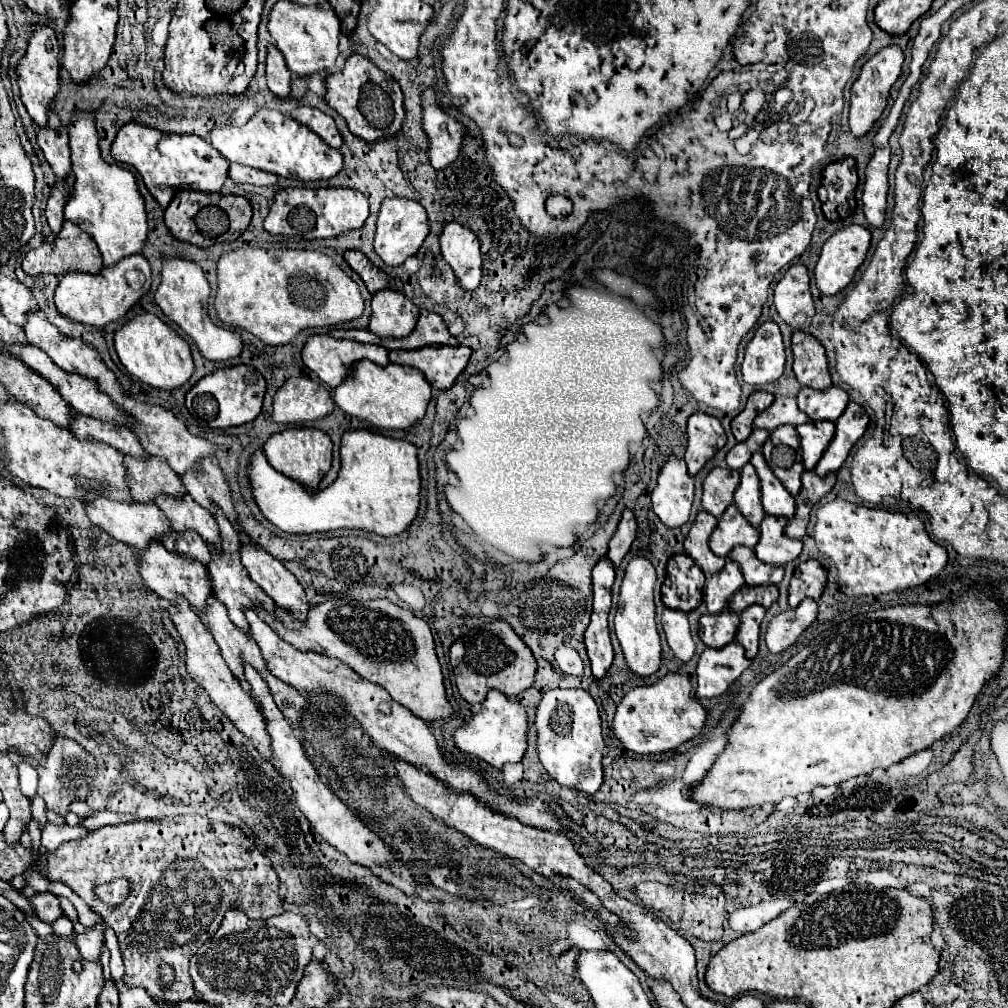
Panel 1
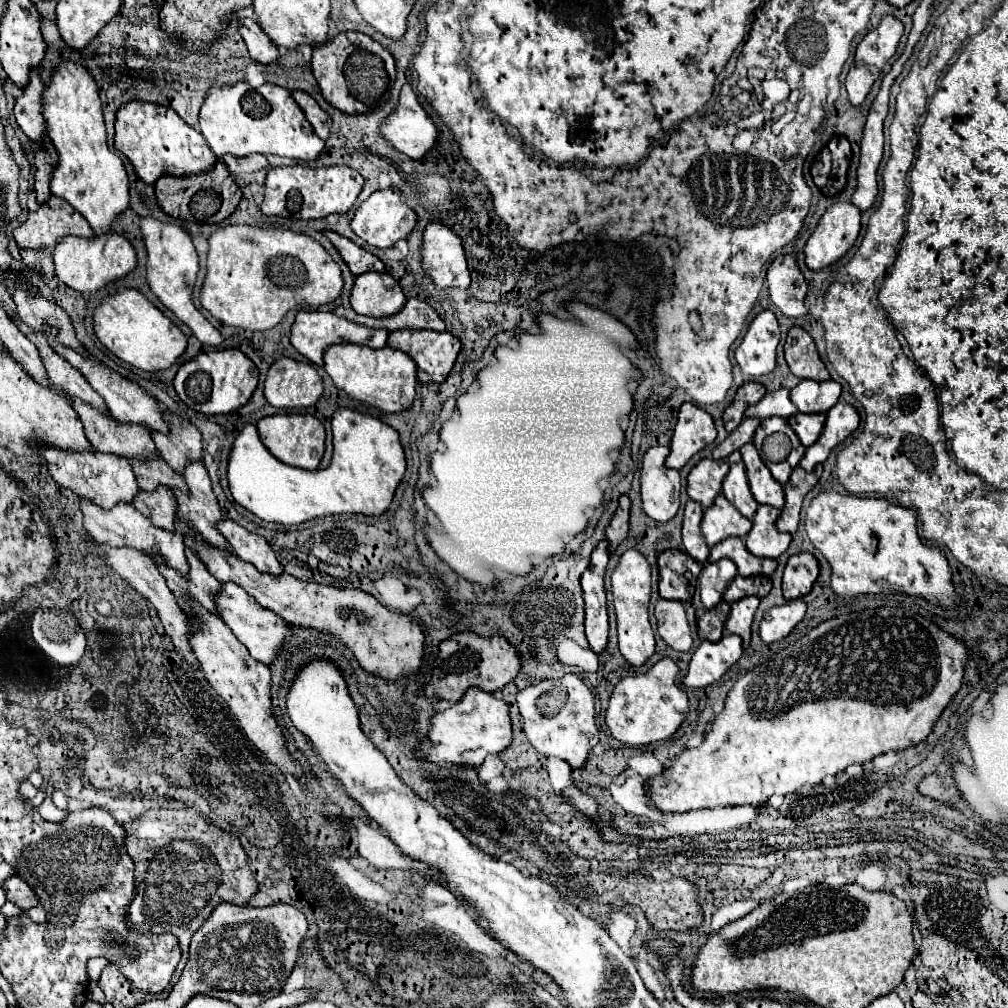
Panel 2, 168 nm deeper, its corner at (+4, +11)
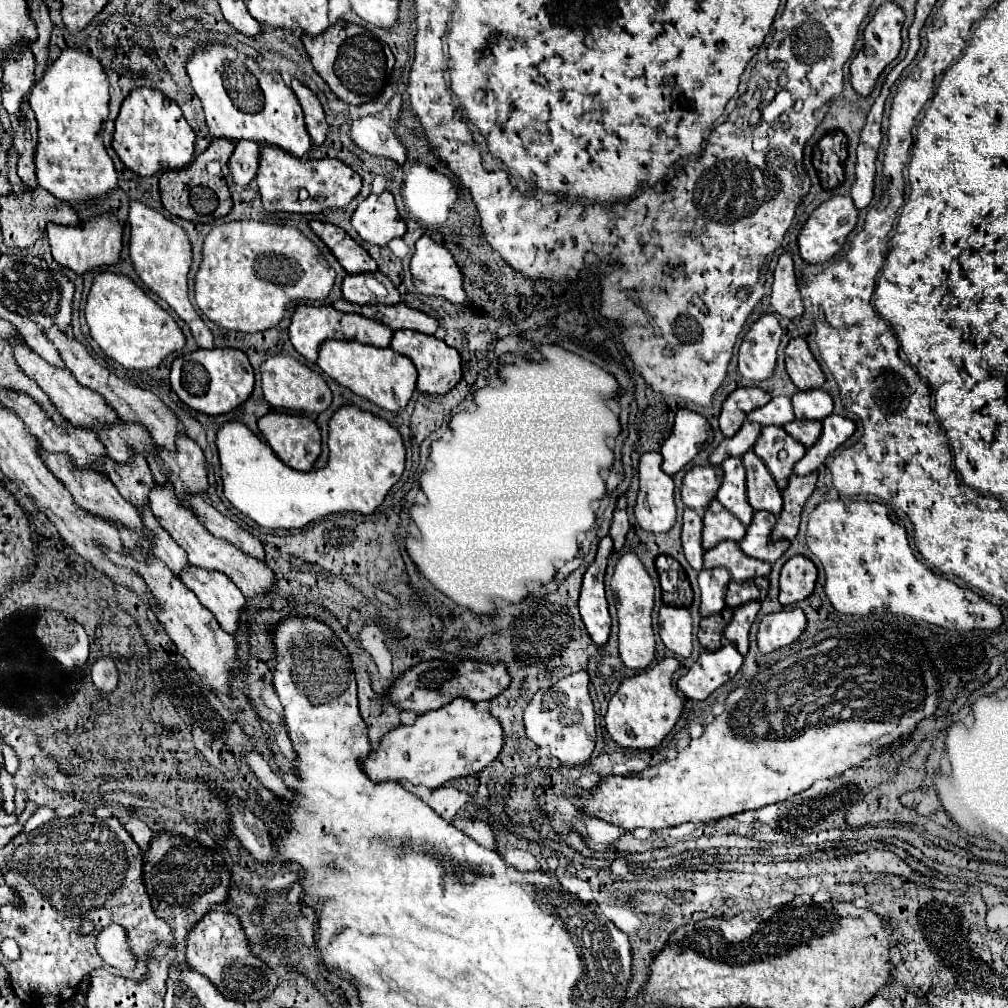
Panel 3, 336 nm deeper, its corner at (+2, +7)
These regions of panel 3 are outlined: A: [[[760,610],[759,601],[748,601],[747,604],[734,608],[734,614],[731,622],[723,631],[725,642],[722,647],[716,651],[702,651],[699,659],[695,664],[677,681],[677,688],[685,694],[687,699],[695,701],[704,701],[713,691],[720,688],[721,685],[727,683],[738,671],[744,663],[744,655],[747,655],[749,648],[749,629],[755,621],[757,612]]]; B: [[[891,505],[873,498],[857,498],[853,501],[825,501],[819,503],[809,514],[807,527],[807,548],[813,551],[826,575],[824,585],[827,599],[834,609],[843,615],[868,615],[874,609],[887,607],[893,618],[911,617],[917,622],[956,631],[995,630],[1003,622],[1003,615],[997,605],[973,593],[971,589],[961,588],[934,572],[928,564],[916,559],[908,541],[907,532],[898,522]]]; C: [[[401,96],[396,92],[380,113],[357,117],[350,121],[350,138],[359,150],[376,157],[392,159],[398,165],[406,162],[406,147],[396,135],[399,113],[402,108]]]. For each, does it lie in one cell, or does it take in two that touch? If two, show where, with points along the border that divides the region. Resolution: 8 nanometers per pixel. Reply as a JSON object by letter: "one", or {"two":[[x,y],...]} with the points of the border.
{"A":{"two":[[725,641],[732,642],[743,656]]},"B":"one","C":"one"}

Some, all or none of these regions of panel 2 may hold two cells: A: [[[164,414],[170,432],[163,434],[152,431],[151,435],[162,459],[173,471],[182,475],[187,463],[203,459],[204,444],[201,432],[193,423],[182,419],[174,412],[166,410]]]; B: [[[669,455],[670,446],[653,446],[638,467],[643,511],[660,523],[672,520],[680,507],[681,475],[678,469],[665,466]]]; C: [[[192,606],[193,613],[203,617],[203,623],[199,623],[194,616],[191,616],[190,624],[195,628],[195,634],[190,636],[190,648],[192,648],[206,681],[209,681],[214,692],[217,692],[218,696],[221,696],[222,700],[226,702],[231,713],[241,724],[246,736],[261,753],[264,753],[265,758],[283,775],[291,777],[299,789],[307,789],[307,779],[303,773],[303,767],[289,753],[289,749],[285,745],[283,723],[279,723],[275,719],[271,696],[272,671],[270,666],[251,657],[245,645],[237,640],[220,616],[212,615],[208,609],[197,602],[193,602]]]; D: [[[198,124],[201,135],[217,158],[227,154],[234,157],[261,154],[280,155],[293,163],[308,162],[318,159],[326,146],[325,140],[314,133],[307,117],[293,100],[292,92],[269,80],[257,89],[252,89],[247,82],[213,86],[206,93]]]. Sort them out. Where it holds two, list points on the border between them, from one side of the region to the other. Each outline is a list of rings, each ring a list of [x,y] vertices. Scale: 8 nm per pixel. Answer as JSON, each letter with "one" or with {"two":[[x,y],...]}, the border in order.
{"A":"one","B":"one","C":"one","D":"one"}

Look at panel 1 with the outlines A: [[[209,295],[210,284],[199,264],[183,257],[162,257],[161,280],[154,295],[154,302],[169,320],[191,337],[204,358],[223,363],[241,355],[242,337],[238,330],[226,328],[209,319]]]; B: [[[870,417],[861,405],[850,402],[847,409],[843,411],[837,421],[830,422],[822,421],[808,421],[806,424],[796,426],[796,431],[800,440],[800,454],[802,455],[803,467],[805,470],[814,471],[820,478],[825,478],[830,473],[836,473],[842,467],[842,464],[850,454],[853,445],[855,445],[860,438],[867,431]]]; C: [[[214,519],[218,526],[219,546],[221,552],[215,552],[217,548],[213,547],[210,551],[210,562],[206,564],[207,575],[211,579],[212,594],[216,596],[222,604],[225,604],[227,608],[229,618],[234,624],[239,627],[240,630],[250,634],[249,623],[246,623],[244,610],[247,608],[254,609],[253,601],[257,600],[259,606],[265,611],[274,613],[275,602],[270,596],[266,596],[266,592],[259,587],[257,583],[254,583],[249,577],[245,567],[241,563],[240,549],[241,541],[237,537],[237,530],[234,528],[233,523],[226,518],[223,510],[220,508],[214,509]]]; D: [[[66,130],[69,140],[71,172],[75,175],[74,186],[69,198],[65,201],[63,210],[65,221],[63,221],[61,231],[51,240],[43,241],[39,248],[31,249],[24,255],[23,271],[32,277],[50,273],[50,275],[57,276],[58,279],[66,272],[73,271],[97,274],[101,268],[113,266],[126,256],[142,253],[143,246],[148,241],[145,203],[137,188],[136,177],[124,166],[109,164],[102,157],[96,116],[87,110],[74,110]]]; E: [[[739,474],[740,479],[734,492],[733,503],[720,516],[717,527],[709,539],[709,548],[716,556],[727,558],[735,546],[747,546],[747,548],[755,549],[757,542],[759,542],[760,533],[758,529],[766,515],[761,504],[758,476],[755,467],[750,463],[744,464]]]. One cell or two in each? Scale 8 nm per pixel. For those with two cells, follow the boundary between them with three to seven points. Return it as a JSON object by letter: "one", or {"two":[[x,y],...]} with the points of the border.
{"A":"one","B":{"two":[[834,422],[834,434],[814,465],[814,470]]},"C":"one","D":{"two":[[65,220],[73,221],[92,239],[101,254],[104,266]]},"E":{"two":[[733,502],[736,509],[757,529]]}}

